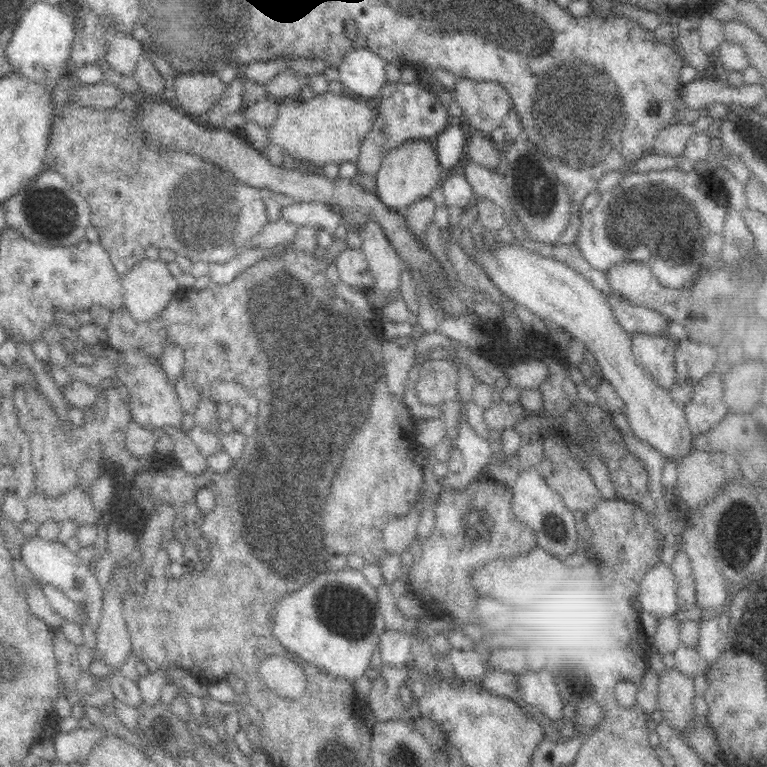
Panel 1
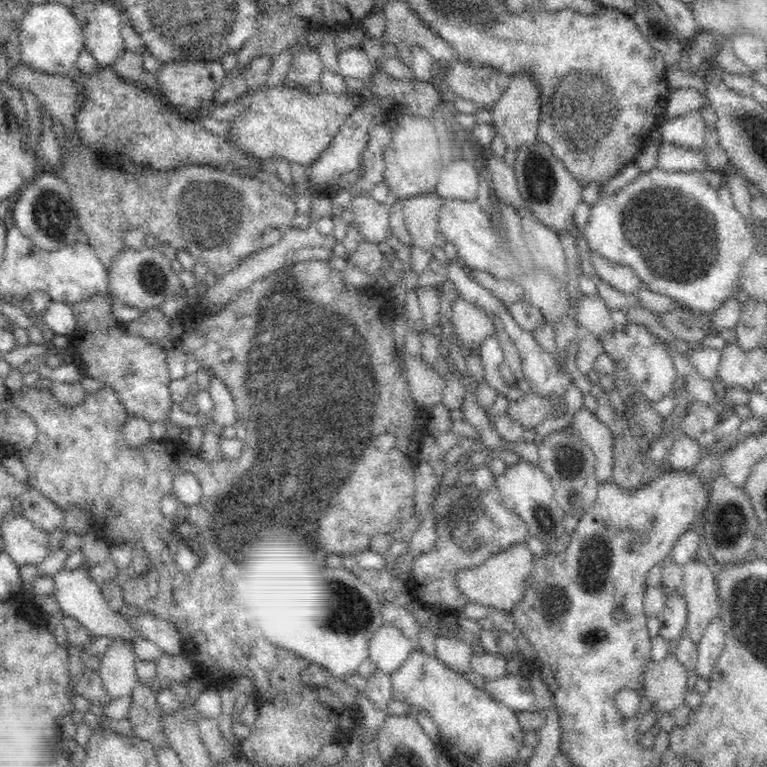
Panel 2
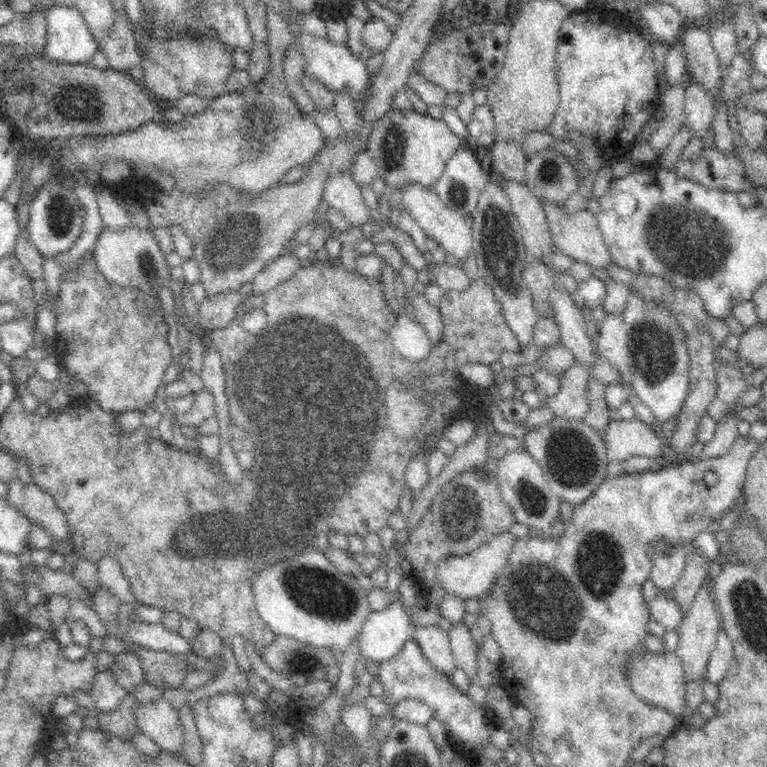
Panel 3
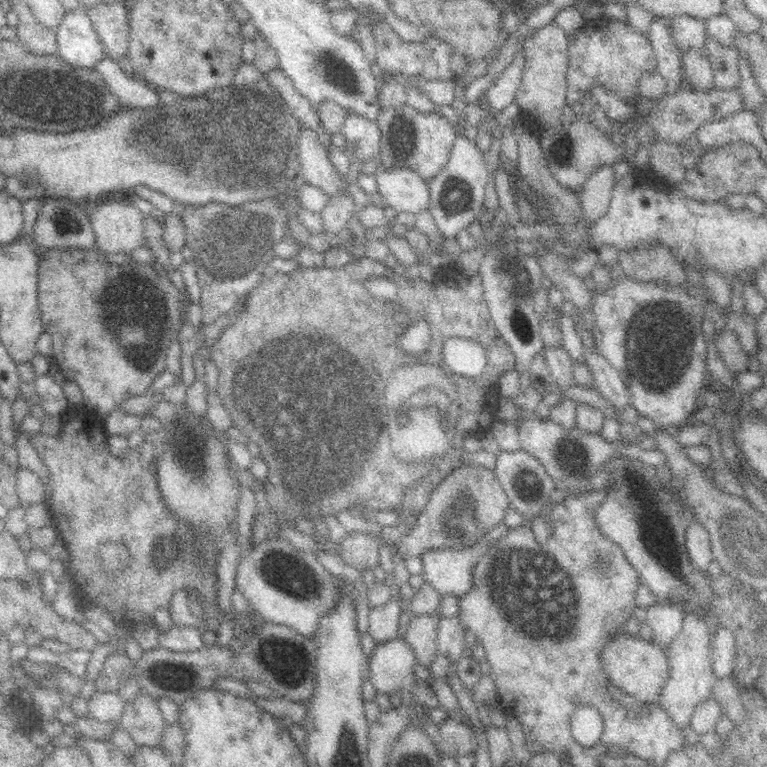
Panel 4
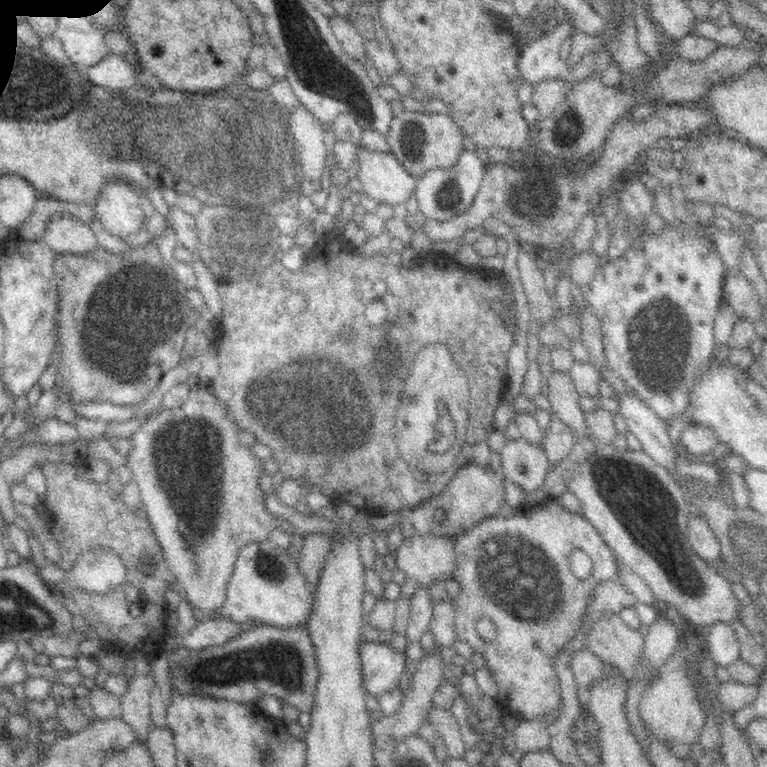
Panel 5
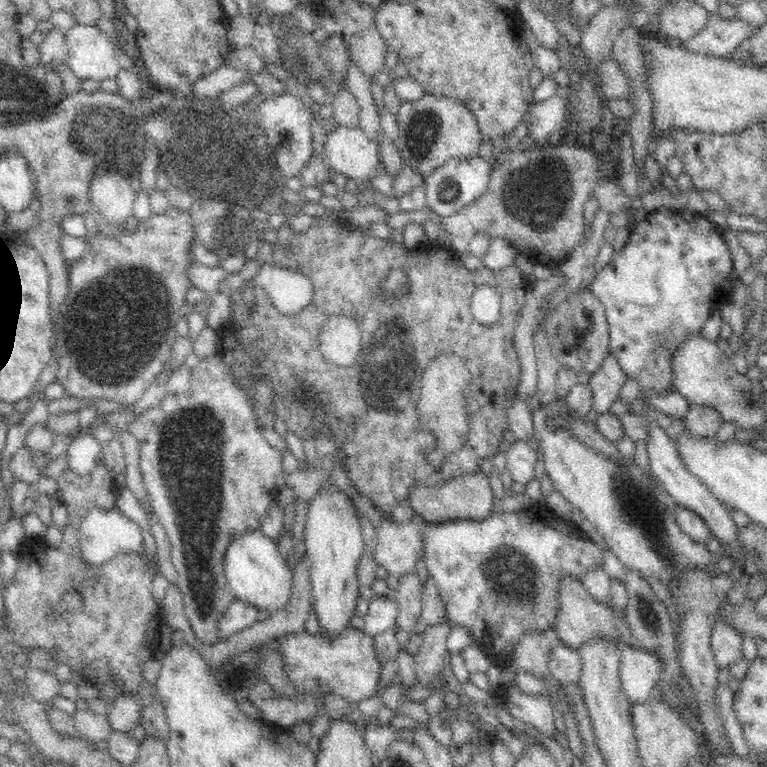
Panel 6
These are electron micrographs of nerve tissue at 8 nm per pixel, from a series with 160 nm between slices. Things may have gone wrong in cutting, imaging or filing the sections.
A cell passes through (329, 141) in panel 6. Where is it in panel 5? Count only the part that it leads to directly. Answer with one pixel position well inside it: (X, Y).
(379, 175)

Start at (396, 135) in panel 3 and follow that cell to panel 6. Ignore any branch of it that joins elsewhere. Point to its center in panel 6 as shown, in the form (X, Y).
(436, 129)

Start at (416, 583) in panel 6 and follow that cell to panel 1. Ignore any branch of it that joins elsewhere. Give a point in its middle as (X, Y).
(468, 665)

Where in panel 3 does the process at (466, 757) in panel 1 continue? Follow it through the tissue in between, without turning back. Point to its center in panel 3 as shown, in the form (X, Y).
(408, 676)

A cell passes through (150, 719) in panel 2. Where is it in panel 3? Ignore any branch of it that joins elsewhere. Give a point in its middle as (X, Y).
(121, 723)

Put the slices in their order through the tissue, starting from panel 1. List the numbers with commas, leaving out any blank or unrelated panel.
1, 2, 3, 4, 5, 6

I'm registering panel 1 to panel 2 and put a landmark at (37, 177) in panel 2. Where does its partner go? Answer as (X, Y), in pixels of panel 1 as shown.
(41, 175)

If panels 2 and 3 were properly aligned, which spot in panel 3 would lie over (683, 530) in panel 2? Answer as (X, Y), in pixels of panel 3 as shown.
(688, 532)

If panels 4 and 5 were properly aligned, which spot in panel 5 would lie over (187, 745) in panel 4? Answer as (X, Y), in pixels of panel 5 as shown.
(189, 742)

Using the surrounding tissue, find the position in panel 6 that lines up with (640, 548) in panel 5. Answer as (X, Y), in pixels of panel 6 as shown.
(638, 548)

